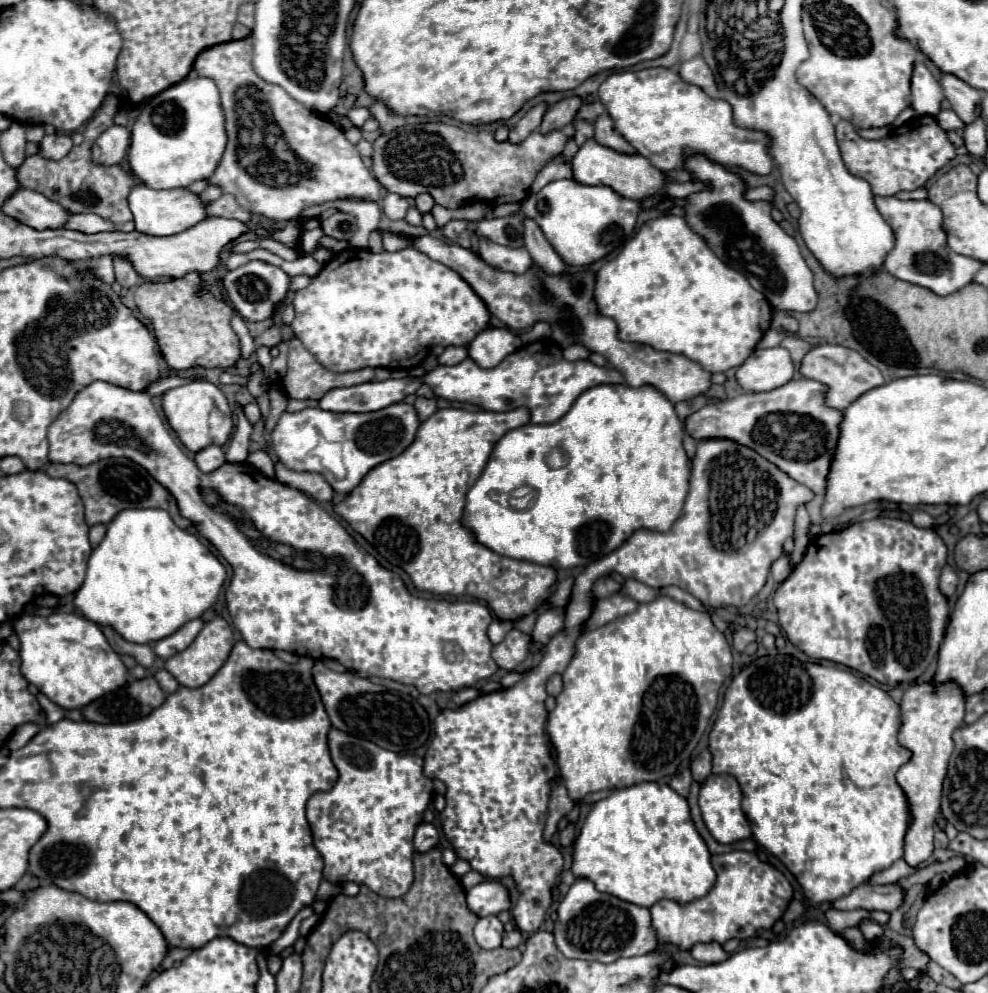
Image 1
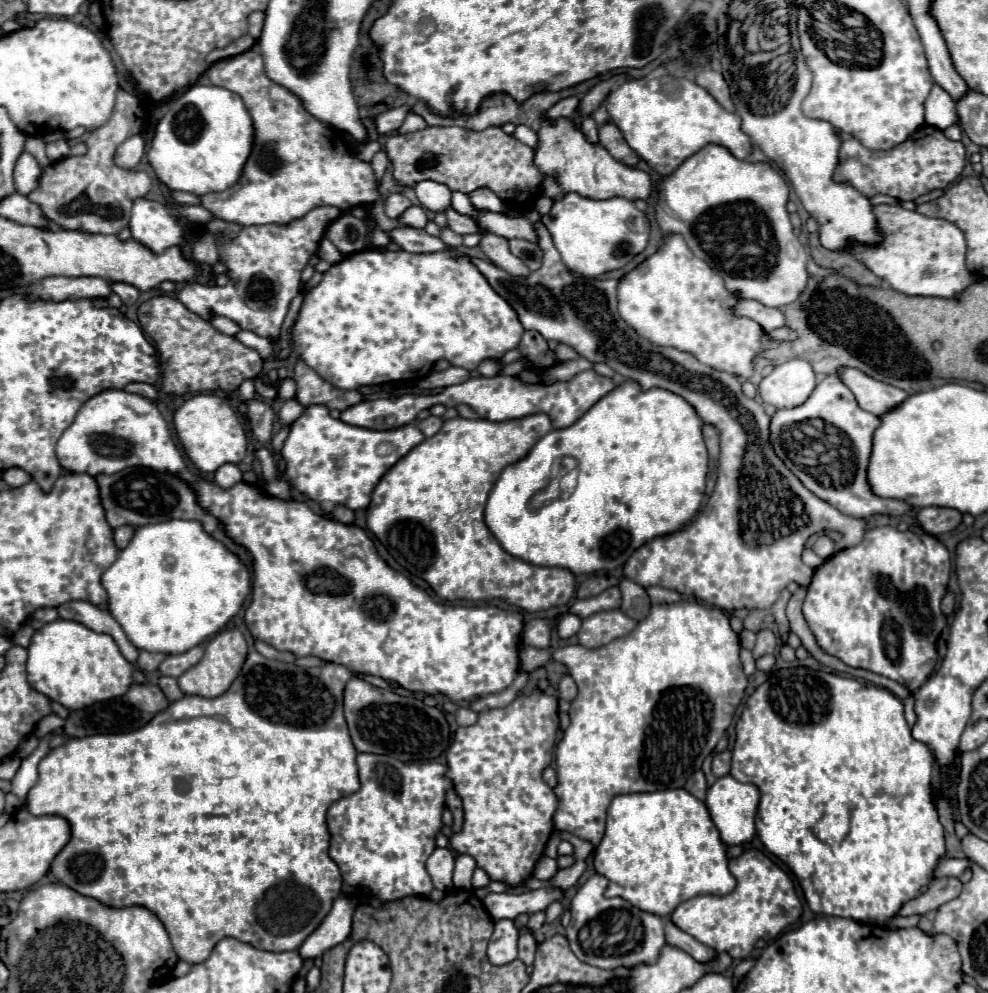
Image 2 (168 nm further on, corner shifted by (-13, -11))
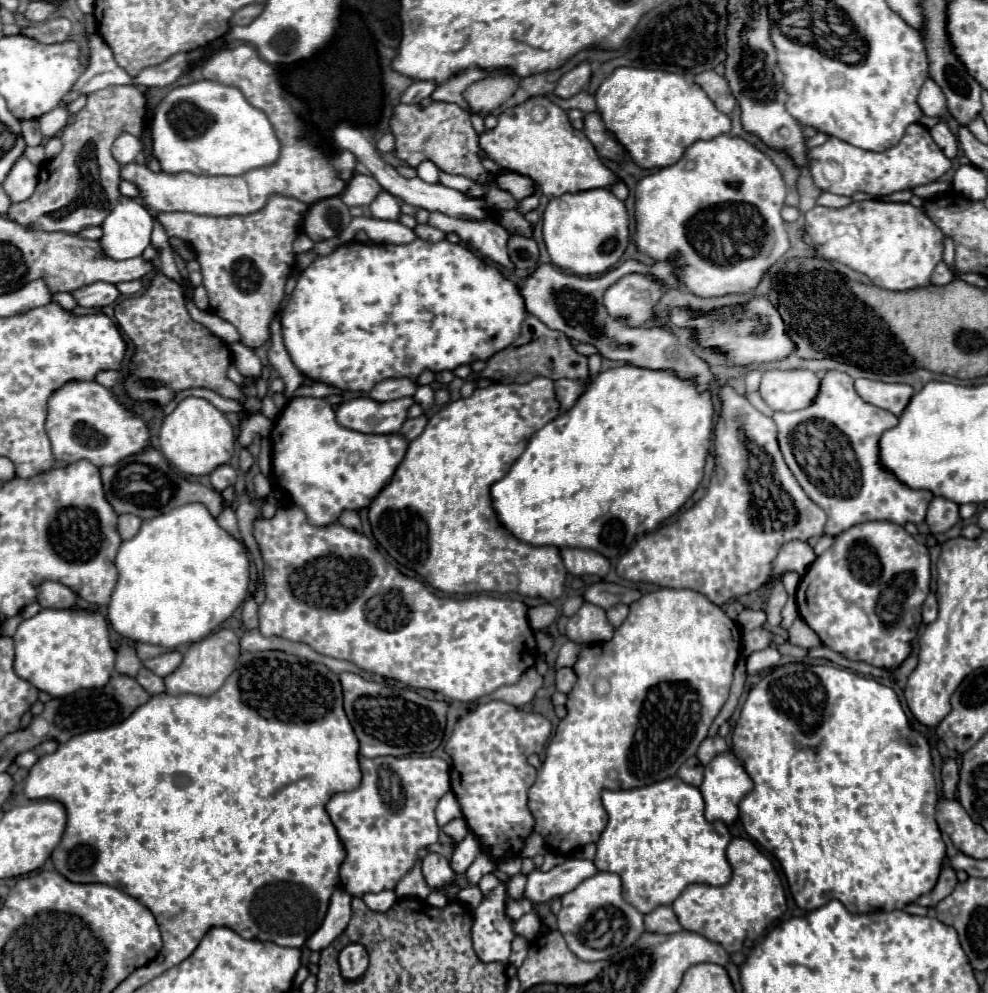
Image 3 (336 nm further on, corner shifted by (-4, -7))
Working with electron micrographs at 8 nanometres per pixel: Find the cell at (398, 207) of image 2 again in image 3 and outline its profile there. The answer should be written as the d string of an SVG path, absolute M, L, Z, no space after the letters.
M353 174L345 192L341 194L341 200L347 206L367 206L381 194L381 190L383 188L377 184L377 180L373 176Z

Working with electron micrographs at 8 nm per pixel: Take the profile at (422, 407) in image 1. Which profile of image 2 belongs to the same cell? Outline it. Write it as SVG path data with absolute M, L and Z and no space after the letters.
M428 416L426 420L418 422L416 426L420 428L420 432L422 432L426 438L430 438L430 436L434 436L434 434L442 428L442 418L438 418L438 416Z

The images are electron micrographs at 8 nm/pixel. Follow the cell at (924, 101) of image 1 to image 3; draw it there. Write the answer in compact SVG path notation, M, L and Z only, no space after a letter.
M931 78L925 80L925 84L919 92L917 104L923 110L923 114L929 118L941 118L947 112L947 100L945 100L941 88Z

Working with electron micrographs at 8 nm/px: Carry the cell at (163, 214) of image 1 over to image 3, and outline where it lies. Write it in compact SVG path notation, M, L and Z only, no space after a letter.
M121 196L113 212L105 218L103 222L103 238L99 240L103 252L115 260L125 260L125 258L135 258L141 256L143 250L151 244L151 232L153 232L153 214L143 206L141 202Z

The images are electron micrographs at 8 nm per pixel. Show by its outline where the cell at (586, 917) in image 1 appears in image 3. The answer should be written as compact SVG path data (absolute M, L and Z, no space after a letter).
M597 872L595 876L583 880L575 890L567 892L561 898L563 906L557 914L557 928L563 934L569 950L585 960L605 960L615 952L623 952L639 940L645 932L643 928L643 914L627 904L621 896L621 878L611 872Z

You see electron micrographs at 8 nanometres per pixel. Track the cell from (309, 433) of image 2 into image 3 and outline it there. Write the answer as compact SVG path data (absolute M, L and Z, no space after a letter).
M297 396L279 414L273 432L273 478L275 484L301 506L315 526L337 522L343 510L361 510L371 504L391 480L407 452L403 434L361 434L343 428L323 398Z

